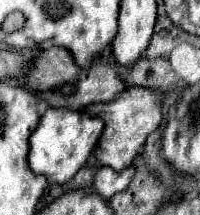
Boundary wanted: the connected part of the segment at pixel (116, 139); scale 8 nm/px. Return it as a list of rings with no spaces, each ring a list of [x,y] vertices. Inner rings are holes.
[[[129,87],[127,93],[123,93],[115,101],[89,105],[85,109],[89,115],[101,117],[105,121],[103,135],[95,147],[95,157],[99,159],[101,165],[107,165],[115,171],[121,171],[121,169],[127,169],[133,165],[133,161],[137,159],[137,155],[141,151],[141,145],[145,145],[145,139],[163,121],[161,101],[163,101],[163,95],[159,91],[153,91],[149,87]]]

